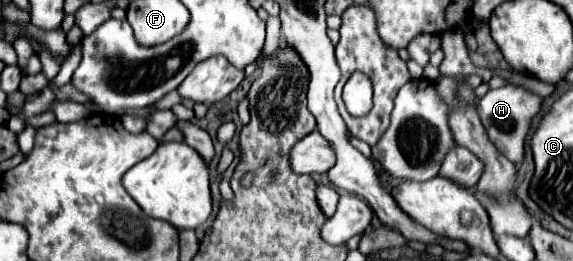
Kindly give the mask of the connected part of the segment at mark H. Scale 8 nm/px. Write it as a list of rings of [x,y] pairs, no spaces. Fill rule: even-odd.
[[[505,85],[499,89],[489,89],[487,95],[479,101],[479,117],[481,123],[491,139],[491,143],[497,147],[501,155],[511,159],[513,163],[523,161],[523,147],[525,147],[525,137],[531,127],[531,119],[535,113],[541,109],[541,97],[535,93],[529,93],[523,87],[517,85]]]

